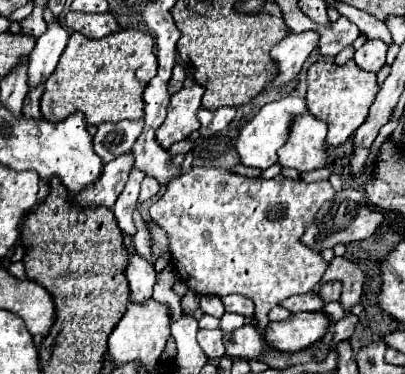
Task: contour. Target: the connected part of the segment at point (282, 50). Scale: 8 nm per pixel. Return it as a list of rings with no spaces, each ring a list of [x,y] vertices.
[[[306,30],[300,34],[290,34],[272,48],[272,60],[278,62],[278,76],[272,86],[280,86],[298,76],[304,60],[312,50],[318,48],[318,32]]]

